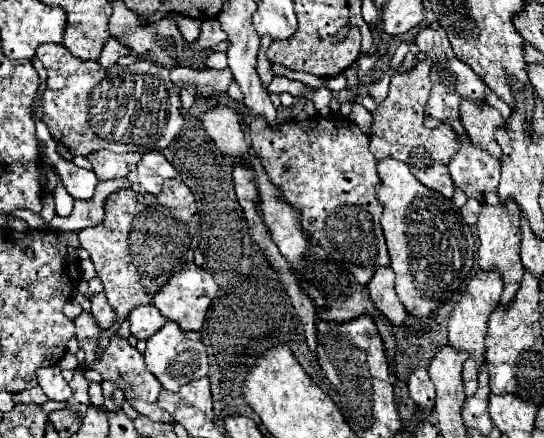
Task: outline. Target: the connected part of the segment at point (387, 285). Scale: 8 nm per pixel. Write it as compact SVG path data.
M378 268L376 274L372 276L370 284L370 298L374 300L376 308L394 324L400 326L406 318L406 308L402 306L402 302L398 300L396 292L394 292L394 272L392 268Z

